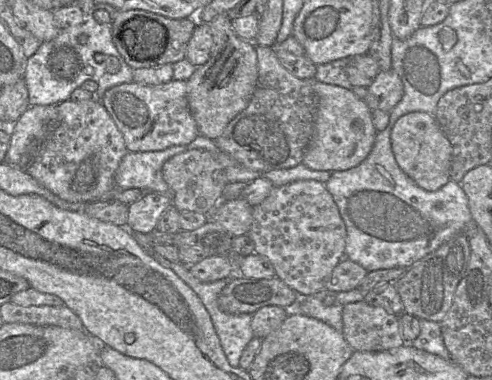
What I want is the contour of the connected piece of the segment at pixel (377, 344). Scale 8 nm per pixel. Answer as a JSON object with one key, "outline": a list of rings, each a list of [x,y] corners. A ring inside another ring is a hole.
{"outline":[[[364,300],[348,303],[342,311],[342,333],[354,351],[380,352],[405,343],[399,316]]]}

